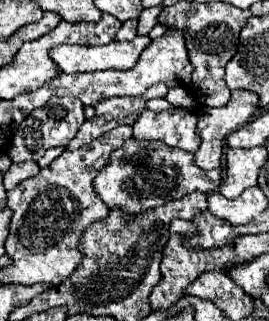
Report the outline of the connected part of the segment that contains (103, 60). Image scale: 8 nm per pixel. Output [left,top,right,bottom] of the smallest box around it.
[52,36,152,72]

